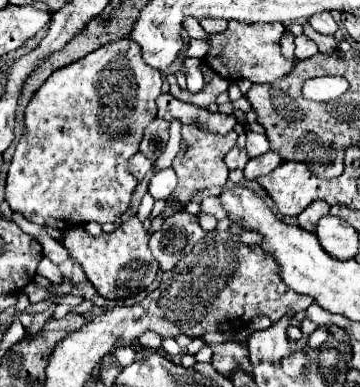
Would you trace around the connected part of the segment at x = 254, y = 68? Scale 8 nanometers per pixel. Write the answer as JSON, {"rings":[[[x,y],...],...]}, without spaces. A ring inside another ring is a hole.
{"rings":[[[196,17],[184,19],[184,29],[190,37],[202,39],[210,45],[206,57],[202,59],[214,73],[226,77],[226,79],[250,79],[252,83],[274,83],[288,73],[292,73],[296,59],[286,59],[282,55],[280,37],[284,33],[282,23],[270,23],[268,27],[262,27],[260,23],[240,23],[240,21],[228,21],[228,29],[224,33],[206,33],[202,25],[196,21]]]}

